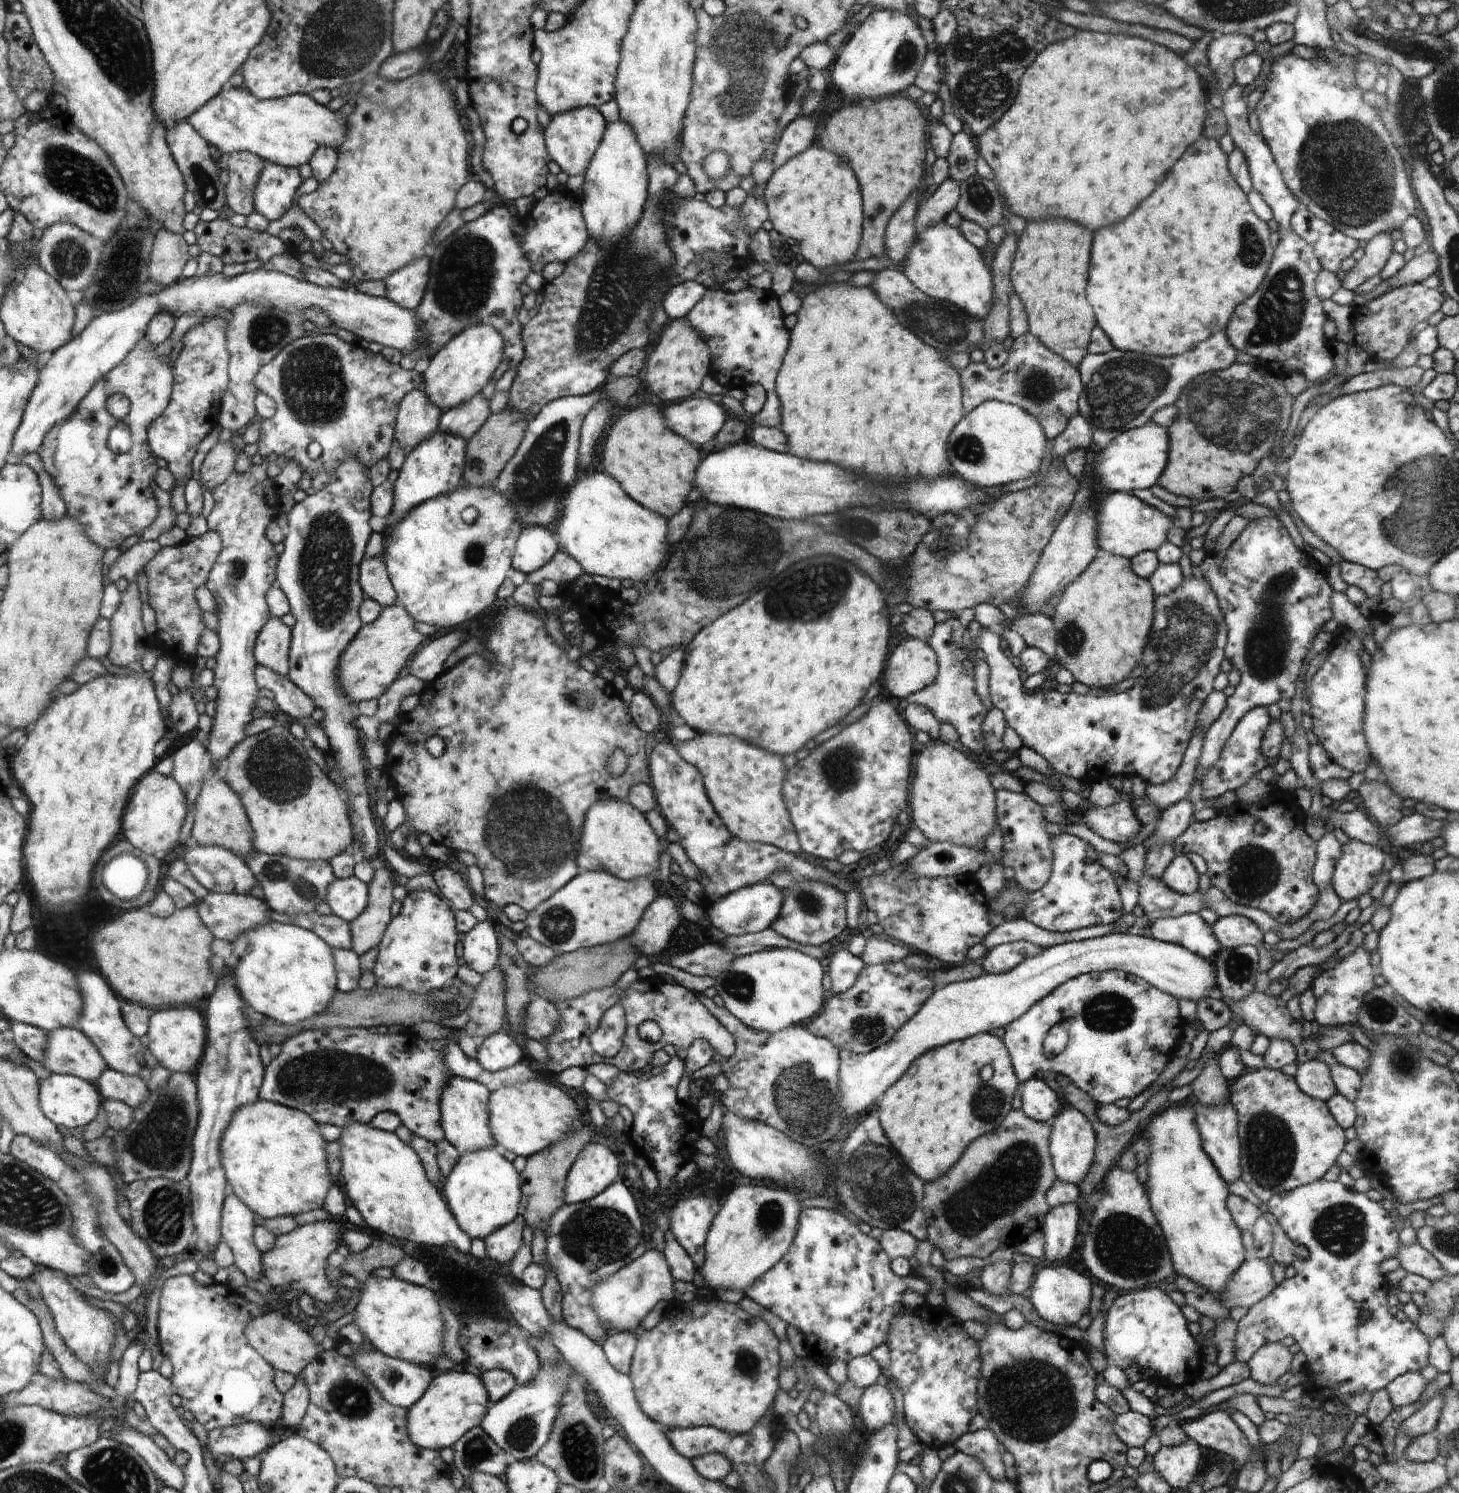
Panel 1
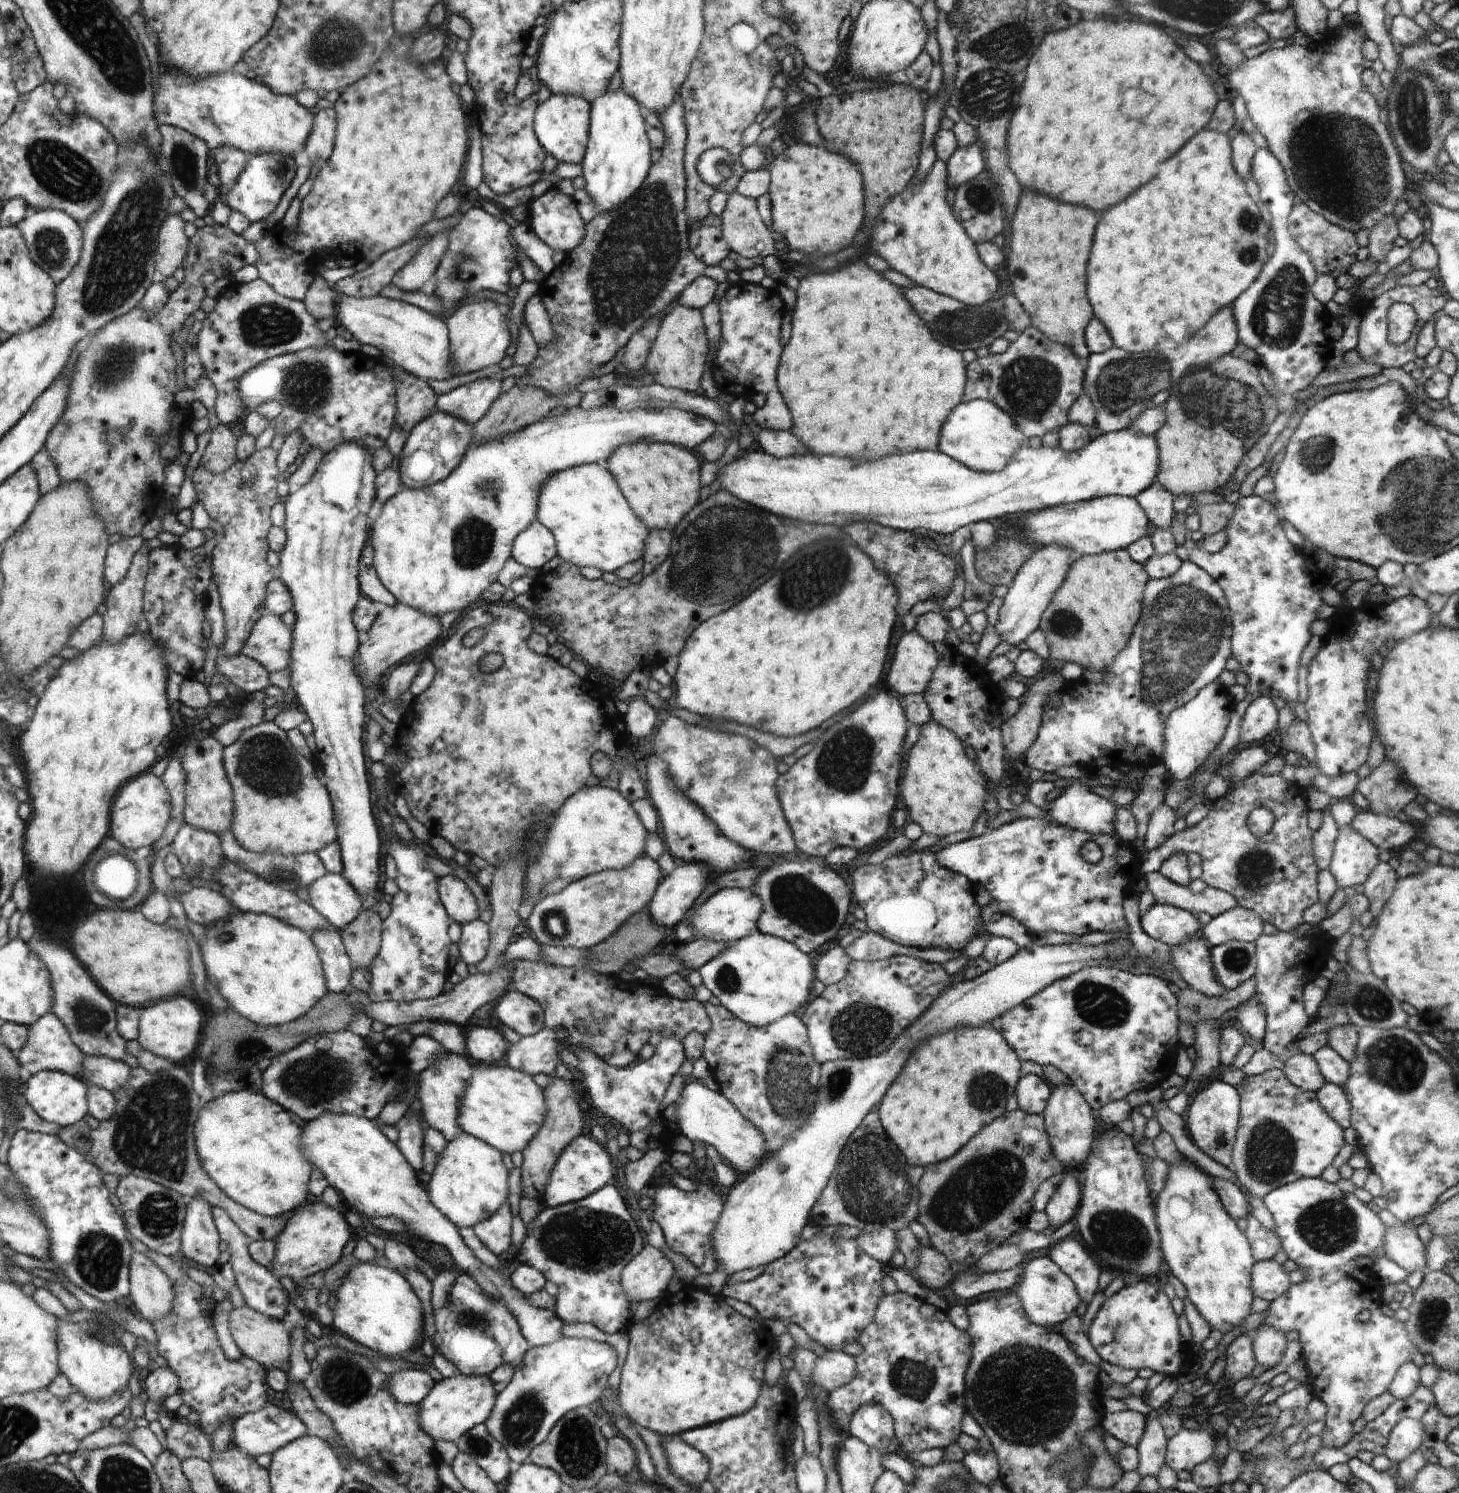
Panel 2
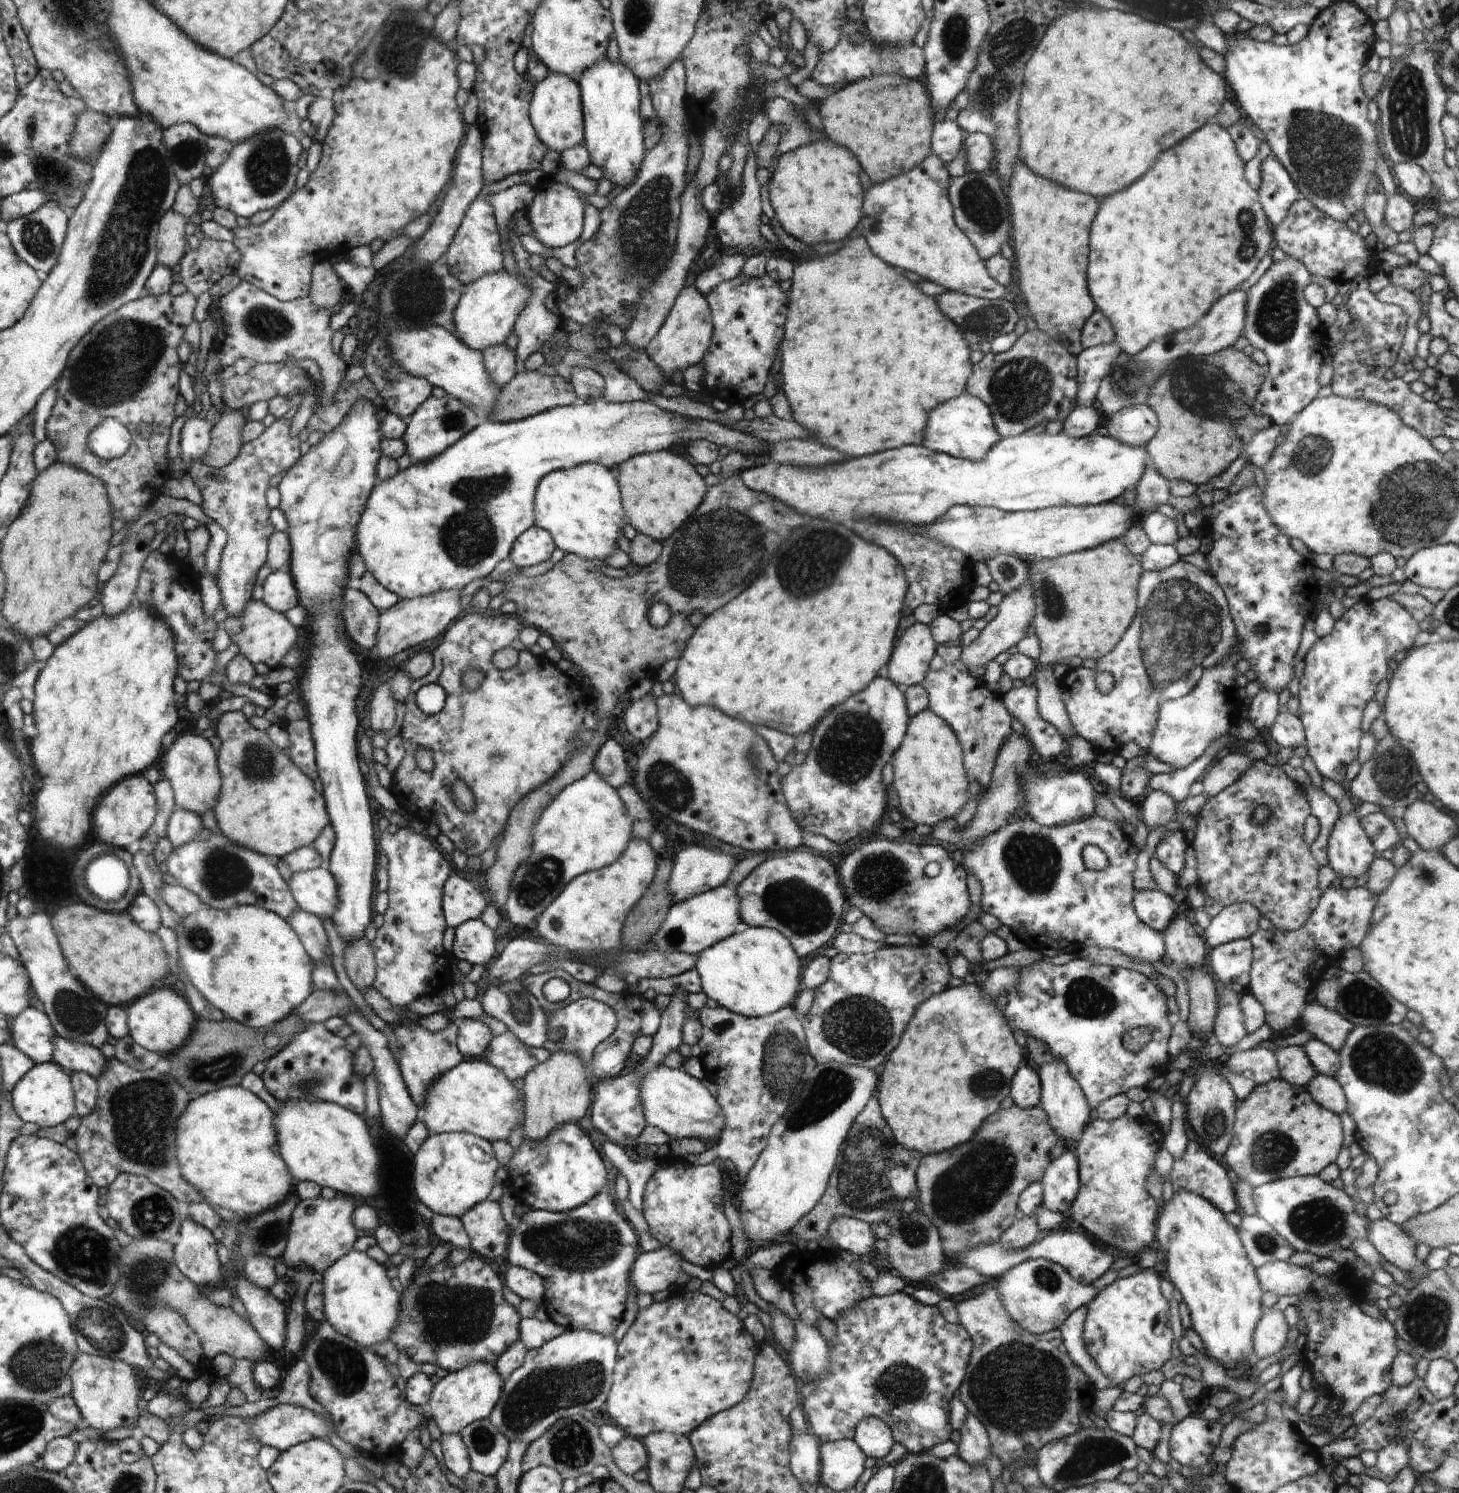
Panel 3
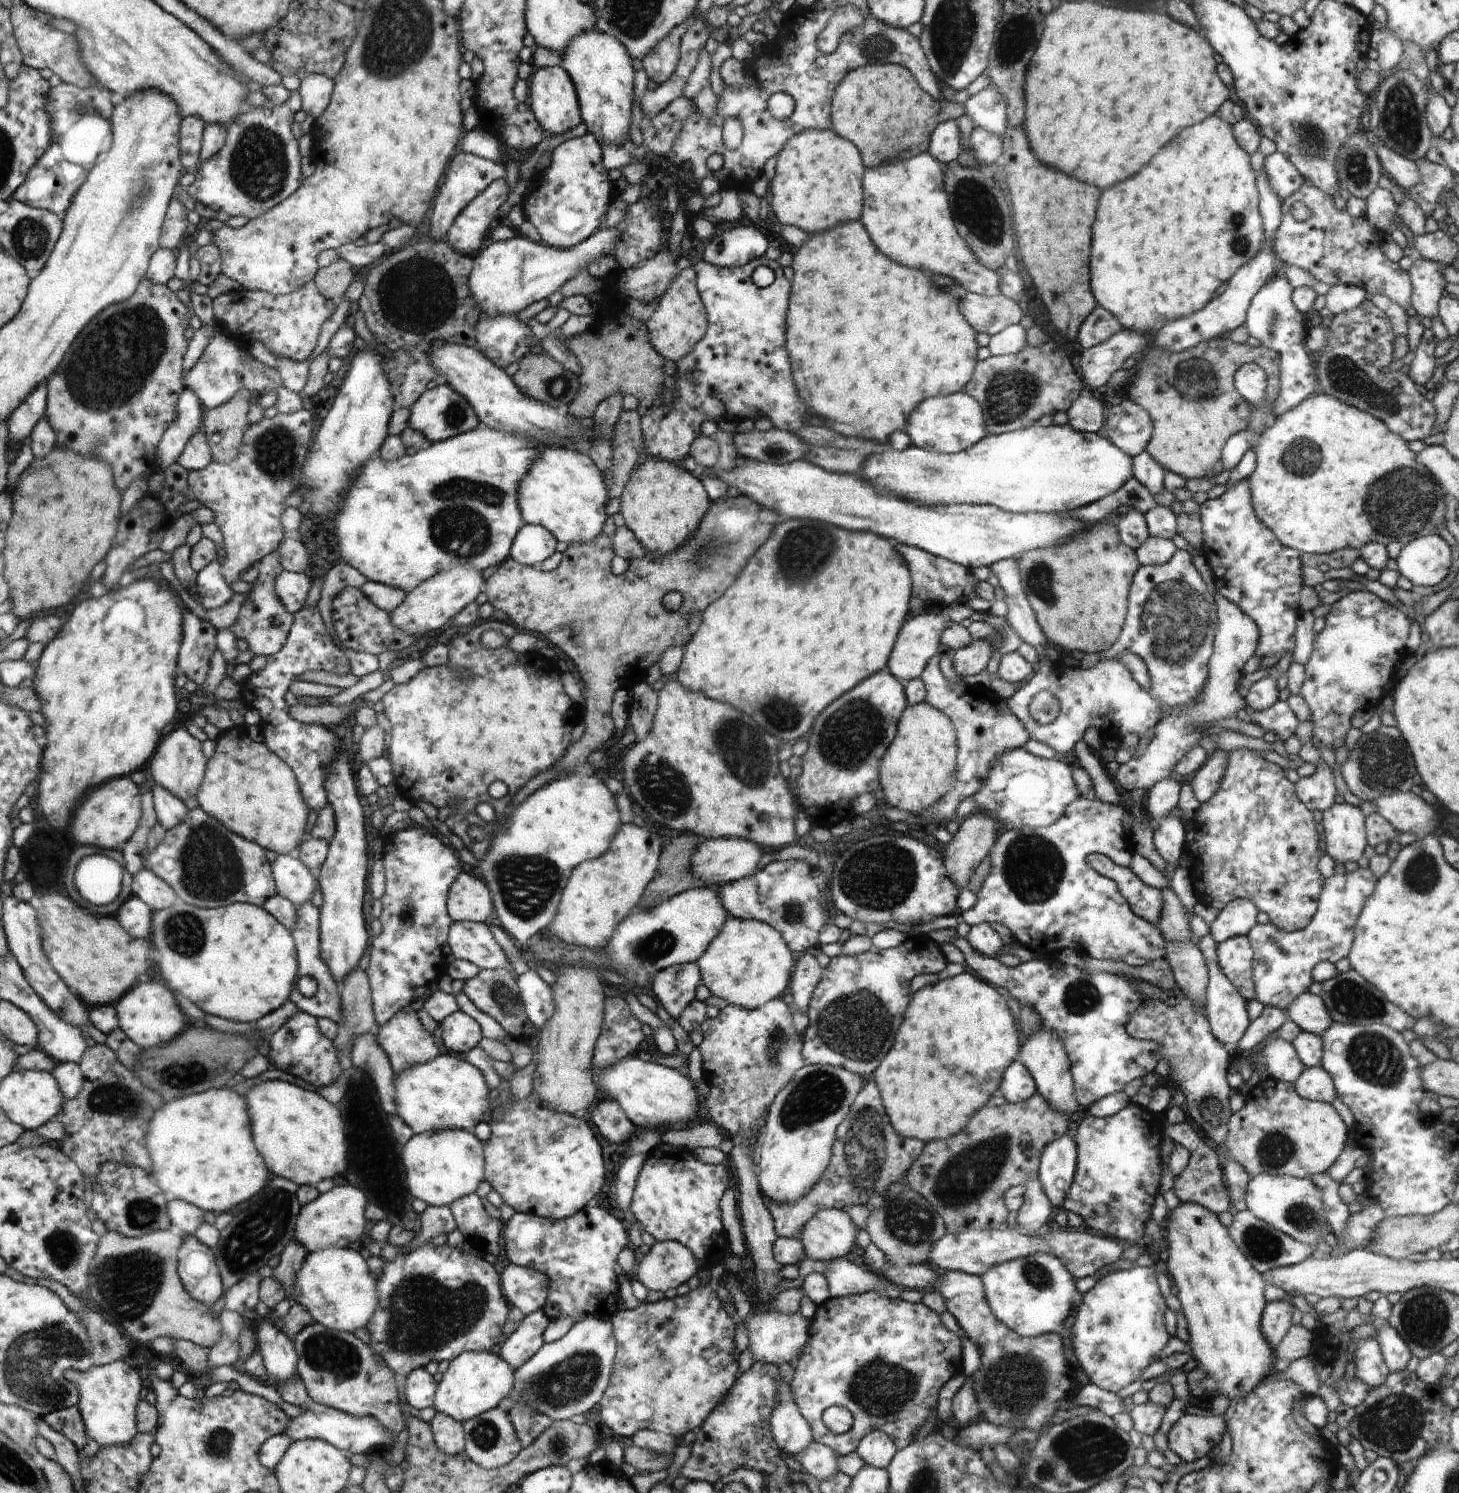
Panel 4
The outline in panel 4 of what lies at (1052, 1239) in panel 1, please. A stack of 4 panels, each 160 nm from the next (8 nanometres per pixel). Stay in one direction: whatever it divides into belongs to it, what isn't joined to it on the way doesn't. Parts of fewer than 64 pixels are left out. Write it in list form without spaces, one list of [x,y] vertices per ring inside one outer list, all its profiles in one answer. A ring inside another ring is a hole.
[[[1061,1136],[1042,1151],[1038,1179],[1052,1206],[1062,1208],[1072,1186],[1077,1167],[1077,1144],[1072,1137]]]

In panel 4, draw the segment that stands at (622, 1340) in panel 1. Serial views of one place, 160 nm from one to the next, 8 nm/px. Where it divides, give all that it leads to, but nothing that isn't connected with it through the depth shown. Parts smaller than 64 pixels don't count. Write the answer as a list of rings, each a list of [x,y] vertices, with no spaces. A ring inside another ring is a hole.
[[[586,1317],[575,1322],[562,1338],[543,1343],[532,1358],[514,1370],[514,1387],[501,1408],[508,1414],[515,1403],[521,1409],[546,1415],[554,1421],[582,1415],[602,1400],[610,1384],[616,1354],[618,1340],[610,1320]]]

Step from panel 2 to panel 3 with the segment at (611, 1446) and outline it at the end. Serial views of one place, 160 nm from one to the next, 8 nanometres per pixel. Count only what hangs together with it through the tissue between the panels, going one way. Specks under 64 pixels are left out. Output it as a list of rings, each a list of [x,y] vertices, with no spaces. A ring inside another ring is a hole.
[[[626,1435],[611,1449],[616,1467],[628,1476],[647,1468],[648,1454],[640,1439]]]

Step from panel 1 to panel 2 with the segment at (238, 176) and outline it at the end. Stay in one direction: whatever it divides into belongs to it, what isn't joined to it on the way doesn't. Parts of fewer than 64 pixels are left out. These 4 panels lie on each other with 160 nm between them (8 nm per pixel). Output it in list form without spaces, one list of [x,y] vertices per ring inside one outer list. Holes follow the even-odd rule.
[[[220,146],[212,153],[218,168],[218,176],[220,176],[220,197],[221,194],[226,194],[232,188],[232,184],[236,184],[240,172],[246,168],[250,156],[232,146]]]

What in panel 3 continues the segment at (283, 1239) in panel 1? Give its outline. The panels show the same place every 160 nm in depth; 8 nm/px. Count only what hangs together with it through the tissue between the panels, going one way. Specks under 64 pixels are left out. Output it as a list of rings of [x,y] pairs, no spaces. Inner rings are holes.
[[[349,1195],[332,1200],[319,1197],[314,1200],[299,1201],[292,1214],[289,1241],[280,1260],[288,1268],[308,1266],[315,1274],[322,1274],[338,1258],[347,1256],[348,1252],[353,1250],[352,1246],[358,1238],[358,1232],[352,1224],[352,1214],[354,1214],[354,1202],[349,1199]]]

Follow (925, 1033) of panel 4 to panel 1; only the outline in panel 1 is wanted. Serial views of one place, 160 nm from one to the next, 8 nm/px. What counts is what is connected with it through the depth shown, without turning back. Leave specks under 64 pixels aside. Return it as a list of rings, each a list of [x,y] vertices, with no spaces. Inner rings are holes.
[[[982,1033],[934,1048],[920,1056],[920,1060],[904,1072],[904,1080],[892,1084],[892,1092],[888,1092],[888,1096],[884,1094],[874,1110],[878,1110],[880,1124],[884,1124],[884,1132],[888,1132],[892,1146],[904,1156],[904,1160],[908,1160],[908,1164],[912,1164],[912,1172],[929,1183],[951,1170],[974,1138],[1003,1124],[1012,1110],[1011,1102],[1018,1084],[1007,1045],[995,1035]]]

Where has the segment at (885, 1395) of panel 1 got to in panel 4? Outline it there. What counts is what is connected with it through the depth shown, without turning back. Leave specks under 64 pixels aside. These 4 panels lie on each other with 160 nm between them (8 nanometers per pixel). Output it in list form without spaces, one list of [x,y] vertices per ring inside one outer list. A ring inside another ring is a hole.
[[[881,1430],[868,1432],[860,1439],[858,1456],[866,1465],[886,1469],[896,1454],[897,1446],[888,1434]]]

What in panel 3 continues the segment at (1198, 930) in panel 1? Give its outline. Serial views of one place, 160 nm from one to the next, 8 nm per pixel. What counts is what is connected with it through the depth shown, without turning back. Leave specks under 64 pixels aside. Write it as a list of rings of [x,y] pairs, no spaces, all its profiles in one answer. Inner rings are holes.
[[[1136,889],[1133,908],[1140,922],[1162,934],[1178,912],[1178,899],[1164,894],[1159,889]]]

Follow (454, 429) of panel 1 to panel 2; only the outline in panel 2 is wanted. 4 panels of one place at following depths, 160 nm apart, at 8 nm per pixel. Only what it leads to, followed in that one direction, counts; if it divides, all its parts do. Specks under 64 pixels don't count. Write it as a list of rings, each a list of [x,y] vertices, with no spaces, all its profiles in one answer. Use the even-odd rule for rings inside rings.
[[[490,376],[476,380],[472,384],[464,384],[439,397],[440,412],[452,414],[468,425],[476,425],[502,394],[501,377]]]

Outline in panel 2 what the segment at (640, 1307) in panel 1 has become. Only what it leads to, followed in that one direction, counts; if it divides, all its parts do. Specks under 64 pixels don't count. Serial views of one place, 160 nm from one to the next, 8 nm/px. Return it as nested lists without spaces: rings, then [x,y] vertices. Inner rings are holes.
[[[652,1246],[644,1248],[640,1255],[631,1261],[623,1272],[624,1292],[632,1303],[640,1303],[650,1298],[662,1296],[666,1286],[671,1284],[674,1266],[661,1250]]]

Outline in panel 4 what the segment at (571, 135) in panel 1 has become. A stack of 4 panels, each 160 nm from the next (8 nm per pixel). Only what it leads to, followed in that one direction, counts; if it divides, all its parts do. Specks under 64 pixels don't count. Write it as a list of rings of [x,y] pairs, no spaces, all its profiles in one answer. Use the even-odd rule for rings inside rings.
[[[562,67],[535,68],[527,81],[528,101],[536,113],[536,118],[543,124],[544,130],[550,135],[566,134],[568,130],[576,128],[583,122],[582,106],[578,106],[579,98],[576,98],[578,90],[571,79],[571,75]]]

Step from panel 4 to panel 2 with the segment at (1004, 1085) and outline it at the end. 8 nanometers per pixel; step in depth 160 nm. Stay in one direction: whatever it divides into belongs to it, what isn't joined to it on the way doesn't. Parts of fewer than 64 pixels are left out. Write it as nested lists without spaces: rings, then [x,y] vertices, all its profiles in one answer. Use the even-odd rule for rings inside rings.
[[[1022,1074],[1015,1091],[1019,1109],[1029,1114],[1043,1115],[1050,1090],[1045,1079],[1034,1074]]]

